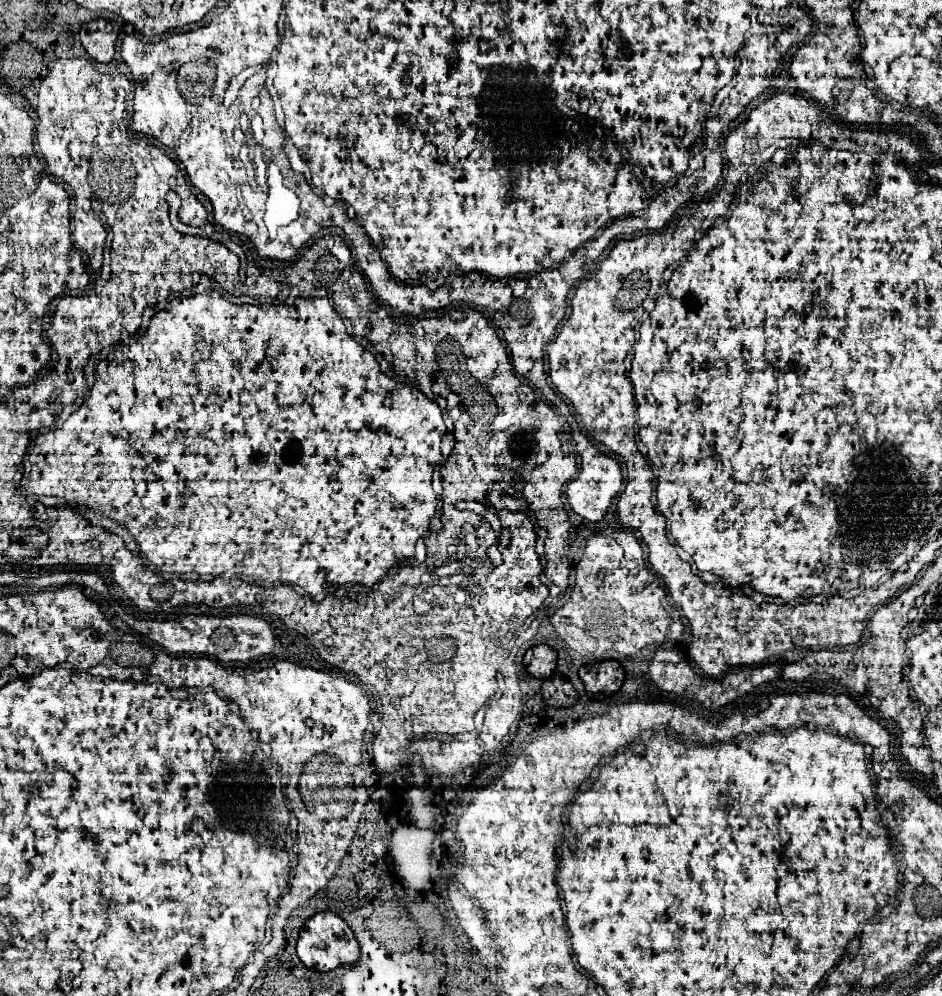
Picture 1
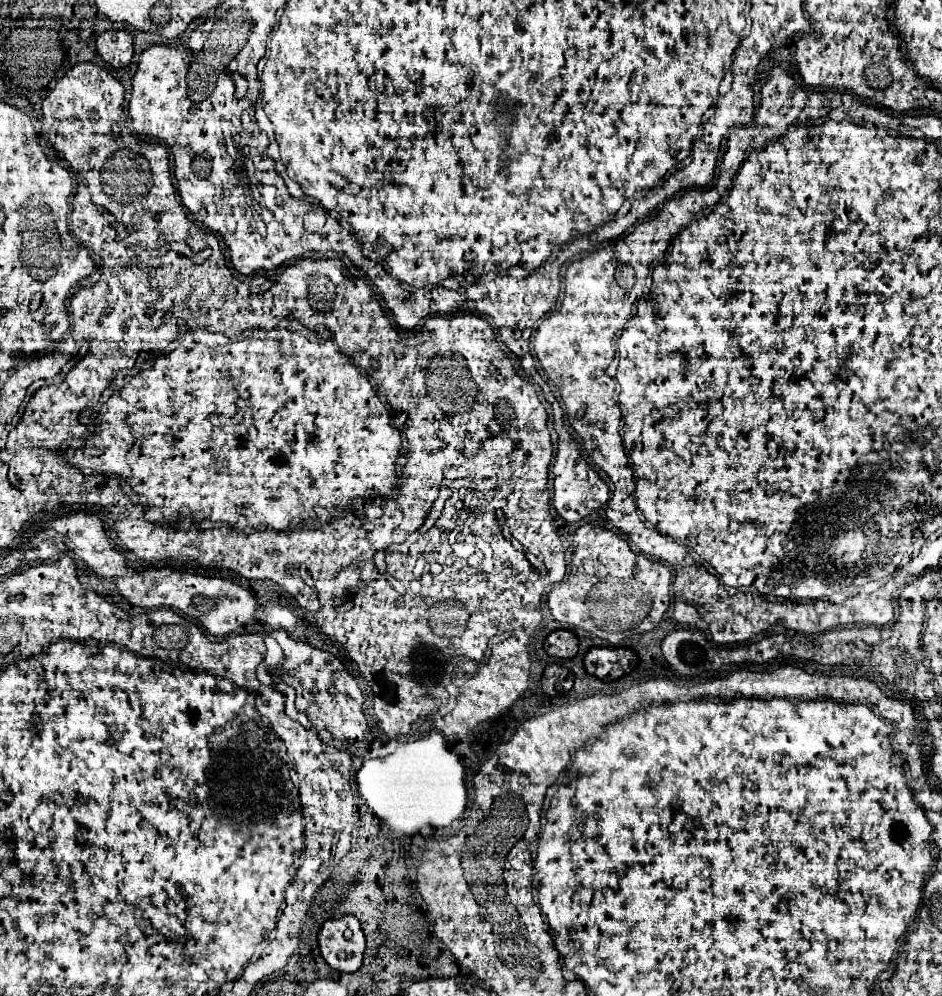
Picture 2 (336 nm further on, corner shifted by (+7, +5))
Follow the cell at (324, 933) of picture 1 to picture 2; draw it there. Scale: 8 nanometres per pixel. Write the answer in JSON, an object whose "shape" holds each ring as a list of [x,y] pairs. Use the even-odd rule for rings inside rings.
{"shape":[[[352,915],[326,921],[318,935],[324,961],[342,973],[354,973],[362,965],[366,939],[360,921]]]}

